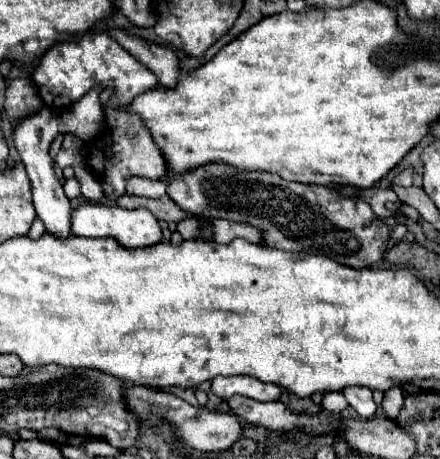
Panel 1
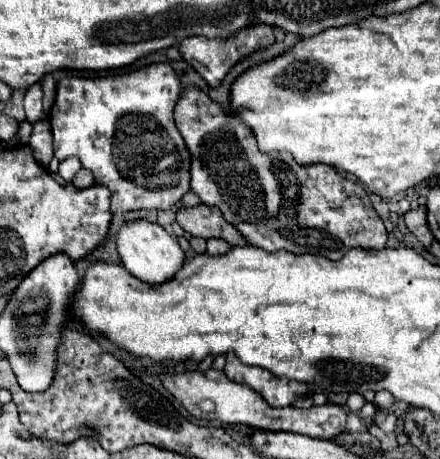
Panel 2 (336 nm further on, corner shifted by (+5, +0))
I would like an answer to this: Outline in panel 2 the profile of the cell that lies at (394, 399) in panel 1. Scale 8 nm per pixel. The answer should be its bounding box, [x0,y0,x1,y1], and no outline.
[374,392,394,410]

